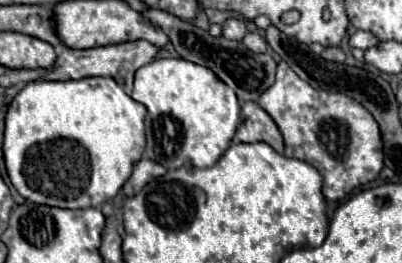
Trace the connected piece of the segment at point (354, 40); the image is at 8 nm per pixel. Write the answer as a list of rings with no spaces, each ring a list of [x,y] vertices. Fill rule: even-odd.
[[[363,30],[355,32],[355,34],[349,38],[349,44],[355,46],[355,48],[361,48],[361,50],[367,50],[367,48],[371,48],[371,46],[377,46],[379,42],[381,42],[381,40],[379,40],[375,34],[363,32]]]

